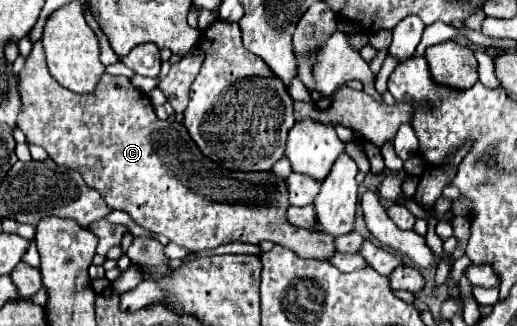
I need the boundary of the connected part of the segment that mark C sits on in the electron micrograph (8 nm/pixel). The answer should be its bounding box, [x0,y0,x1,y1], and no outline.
[17,42,335,260]

